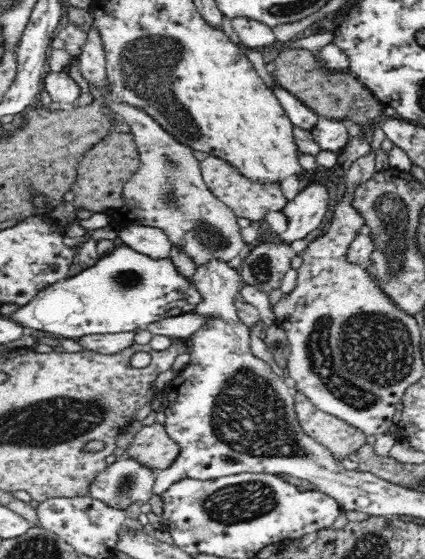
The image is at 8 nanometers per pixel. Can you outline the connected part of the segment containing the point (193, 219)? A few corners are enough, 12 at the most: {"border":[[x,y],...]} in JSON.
{"border":[[98,28],[82,75],[130,126],[121,227],[160,228],[198,267],[247,243],[193,149],[110,92]]}

